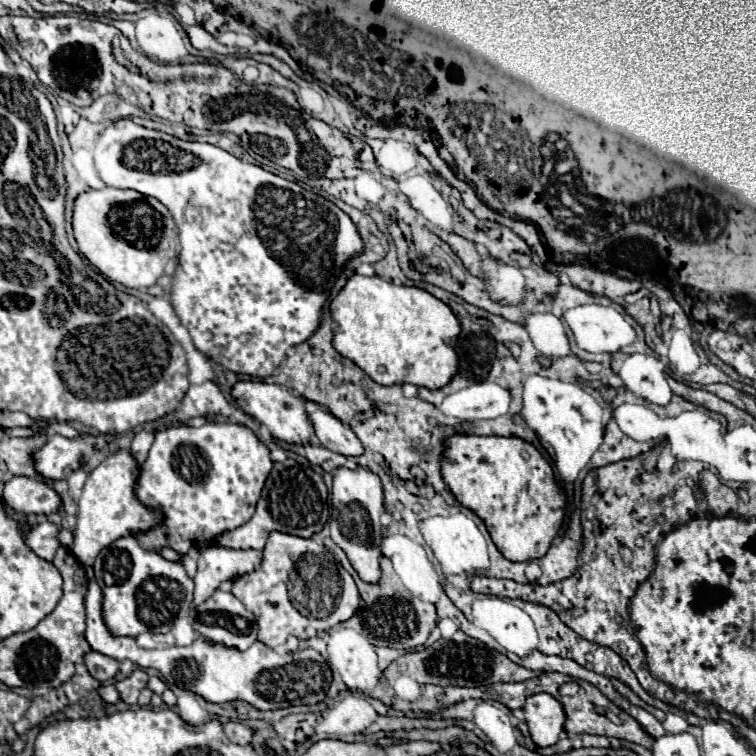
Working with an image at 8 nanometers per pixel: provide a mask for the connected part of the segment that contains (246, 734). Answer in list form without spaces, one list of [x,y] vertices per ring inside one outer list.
[[[227,722],[223,724],[223,730],[227,734],[227,738],[235,744],[251,744],[251,738],[253,738],[253,730],[245,724],[239,724],[239,722]]]

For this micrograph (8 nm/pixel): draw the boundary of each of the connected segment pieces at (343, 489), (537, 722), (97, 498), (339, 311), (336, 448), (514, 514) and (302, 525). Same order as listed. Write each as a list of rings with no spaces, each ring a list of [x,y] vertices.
[[[339,468],[333,476],[333,496],[331,496],[331,540],[341,546],[359,574],[359,578],[367,584],[377,584],[381,580],[381,540],[383,540],[383,526],[381,514],[385,512],[385,496],[383,486],[377,474],[367,468]]]
[[[549,694],[529,696],[525,702],[525,718],[531,738],[537,746],[553,746],[565,728],[565,710]]]
[[[119,450],[103,460],[87,478],[83,486],[83,494],[79,498],[77,512],[77,528],[75,528],[75,544],[73,554],[83,566],[91,566],[97,554],[123,536],[139,536],[163,522],[163,512],[159,508],[149,508],[141,504],[135,496],[139,476],[139,464],[127,450]]]
[[[355,274],[339,292],[339,296],[331,302],[331,314],[339,324],[333,336],[333,346],[337,348],[337,352],[353,360],[381,386],[409,382],[415,386],[437,390],[447,386],[457,374],[459,362],[457,358],[451,358],[451,352],[455,350],[449,348],[449,342],[457,344],[457,336],[461,336],[461,322],[457,320],[457,316],[453,316],[453,310],[445,302],[441,302],[423,288],[395,286],[379,276],[369,278]]]
[[[315,410],[309,414],[309,418],[313,422],[313,430],[321,446],[333,452],[339,452],[343,456],[361,456],[365,452],[355,432],[347,424],[343,424],[339,418],[335,418],[331,412]]]
[[[451,434],[443,440],[441,454],[441,476],[447,488],[453,492],[457,502],[475,512],[487,526],[487,532],[497,546],[497,550],[513,562],[529,562],[545,556],[549,544],[557,538],[563,518],[567,512],[565,488],[557,482],[551,464],[541,456],[541,452],[517,438],[517,436],[475,436],[475,434]]]
[[[287,458],[285,462],[277,462],[263,486],[263,494],[261,500],[257,504],[257,512],[253,514],[253,518],[229,532],[223,532],[215,544],[223,546],[223,548],[253,548],[253,550],[263,550],[269,532],[279,530],[285,534],[293,534],[293,536],[301,536],[301,538],[311,538],[313,534],[321,532],[323,526],[329,520],[329,496],[327,496],[327,486],[323,482],[323,478],[313,472],[311,468],[301,466],[299,462],[295,462],[293,458]]]

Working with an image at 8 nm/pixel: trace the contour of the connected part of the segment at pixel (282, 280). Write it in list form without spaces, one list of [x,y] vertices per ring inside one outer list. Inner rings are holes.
[[[129,118],[113,122],[97,138],[95,168],[107,186],[155,196],[169,208],[181,240],[179,266],[169,292],[175,312],[189,330],[195,348],[237,374],[265,380],[291,346],[313,336],[335,280],[345,270],[345,264],[365,250],[353,220],[339,206],[333,208],[331,200],[243,162],[213,144],[185,142],[165,132],[143,128]]]

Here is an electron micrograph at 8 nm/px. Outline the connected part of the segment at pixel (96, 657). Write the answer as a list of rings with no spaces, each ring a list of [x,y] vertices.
[[[87,652],[85,654],[85,666],[91,672],[91,676],[103,684],[113,682],[119,674],[119,662],[115,658],[103,656],[99,652]]]

